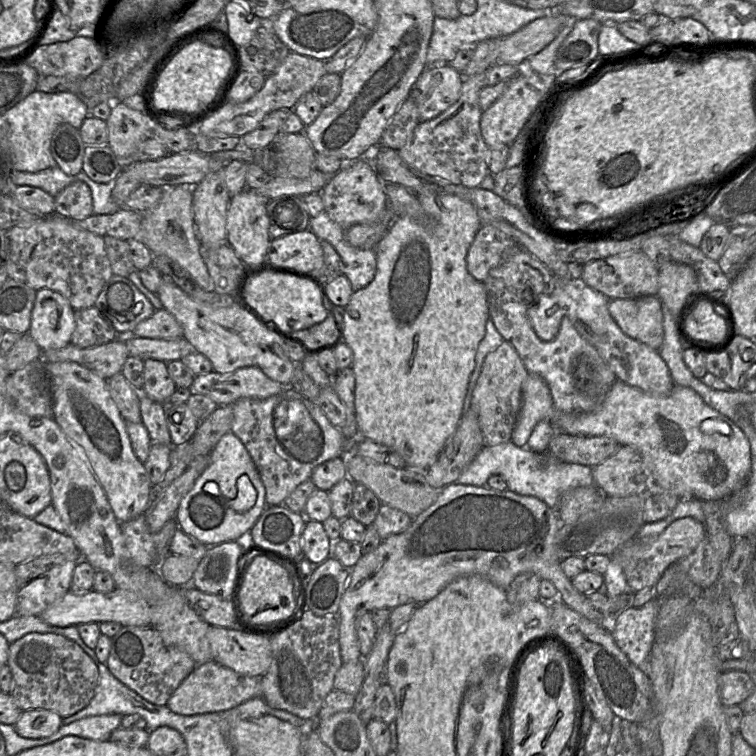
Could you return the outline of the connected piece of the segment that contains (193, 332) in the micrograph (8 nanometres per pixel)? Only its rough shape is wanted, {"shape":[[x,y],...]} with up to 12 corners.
{"shape":[[163,275],[157,295],[213,371],[260,368],[291,385],[282,336],[245,302],[198,302]]}

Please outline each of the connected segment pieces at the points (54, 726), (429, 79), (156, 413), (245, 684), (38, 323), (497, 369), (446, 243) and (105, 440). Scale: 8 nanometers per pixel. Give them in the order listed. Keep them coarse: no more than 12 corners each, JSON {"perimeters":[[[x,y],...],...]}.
{"perimeters":[[[47,709],[22,711],[14,724],[25,738],[55,733],[63,718]],[[449,64],[427,67],[409,93],[420,121],[460,96],[462,73]],[[140,393],[152,443],[171,446],[166,407]],[[209,661],[166,706],[186,716],[262,697],[260,678]],[[36,291],[28,334],[42,351],[71,343],[74,312],[61,293]],[[505,340],[470,405],[485,446],[511,441],[528,373]],[[416,194],[345,306],[360,436],[425,471],[489,318],[481,222]],[[45,362],[53,419],[120,523],[151,487],[107,380]]]}

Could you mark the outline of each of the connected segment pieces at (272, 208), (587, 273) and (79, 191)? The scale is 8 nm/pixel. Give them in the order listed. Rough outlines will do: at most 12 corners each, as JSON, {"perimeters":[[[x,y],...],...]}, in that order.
{"perimeters":[[[302,195],[267,200],[271,239],[310,229]],[[642,251],[590,261],[581,280],[609,300],[657,296]],[[82,181],[54,200],[55,213],[72,221],[93,214],[90,188]]]}

